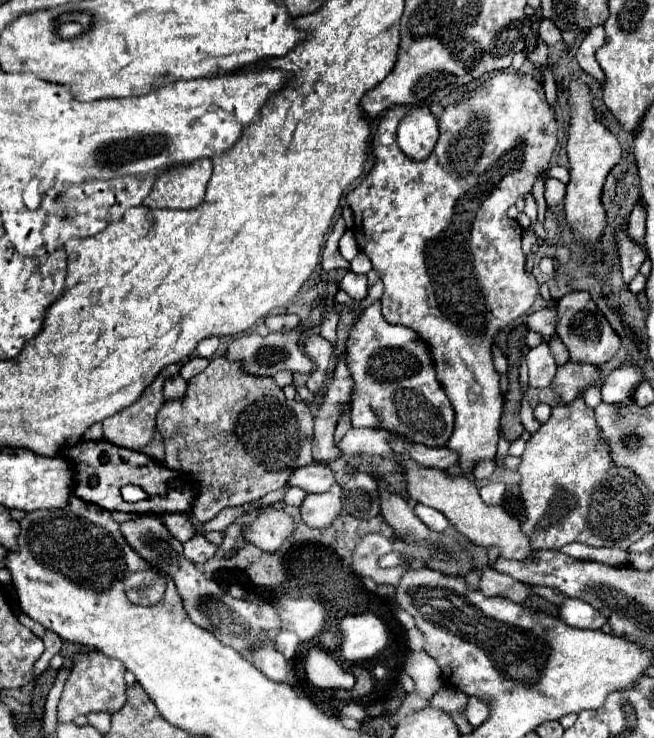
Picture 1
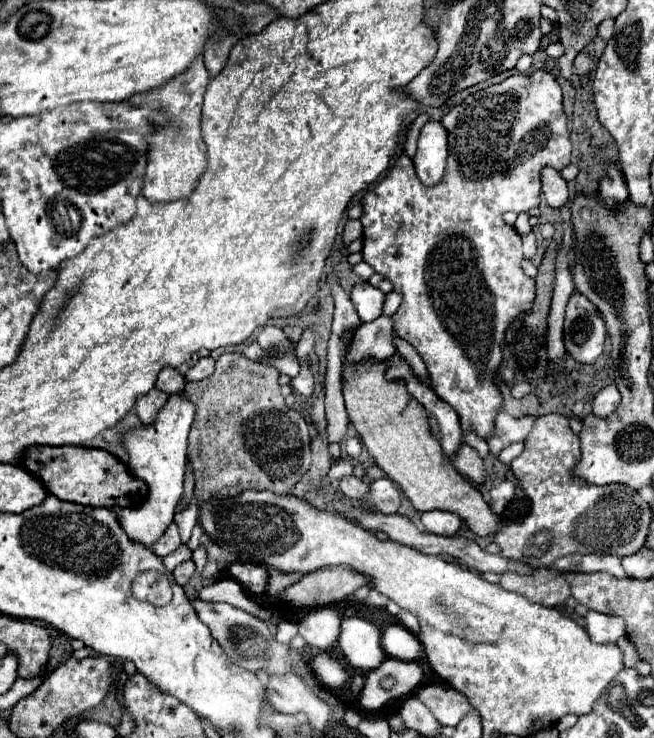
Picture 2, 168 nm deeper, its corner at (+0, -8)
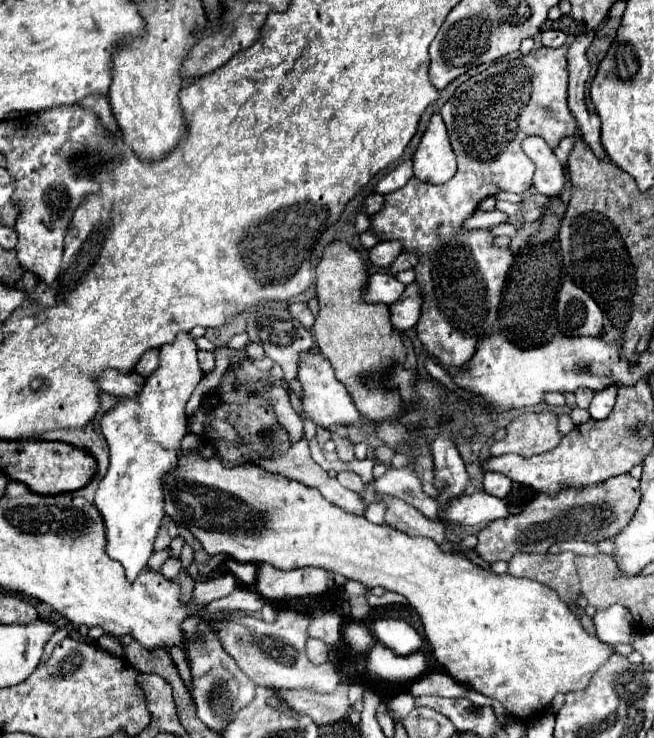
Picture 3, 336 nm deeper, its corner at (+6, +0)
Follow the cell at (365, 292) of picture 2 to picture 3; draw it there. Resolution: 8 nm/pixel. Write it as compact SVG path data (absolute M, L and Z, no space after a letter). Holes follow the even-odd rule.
M376 272L368 276L368 282L364 286L364 300L372 304L392 304L400 298L404 292L404 284L400 284L394 276Z

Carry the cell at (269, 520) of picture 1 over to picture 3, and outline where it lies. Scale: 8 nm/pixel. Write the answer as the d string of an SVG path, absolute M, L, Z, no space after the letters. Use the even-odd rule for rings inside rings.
M180 452L176 470L164 478L164 502L166 514L174 522L184 524L212 556L224 552L240 564L272 564L280 570L316 566L362 582L366 588L382 586L384 590L406 596L422 620L436 660L448 674L456 682L498 700L508 714L518 714L520 720L538 716L540 708L546 708L556 694L584 690L594 672L612 656L612 648L584 632L580 620L552 588L530 578L494 574L472 564L460 552L442 550L430 538L412 538L386 524L376 526L366 518L348 514L330 504L316 488L294 482L282 474L266 472L256 464L224 466L218 458L204 460L198 454Z

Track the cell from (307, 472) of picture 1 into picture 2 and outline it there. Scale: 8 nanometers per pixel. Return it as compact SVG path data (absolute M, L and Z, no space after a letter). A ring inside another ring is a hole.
M350 476L350 478L342 478L342 480L340 480L340 490L342 490L342 494L346 494L348 498L362 502L364 496L370 492L370 484L364 482L364 480L358 480L358 478L354 478L354 476Z

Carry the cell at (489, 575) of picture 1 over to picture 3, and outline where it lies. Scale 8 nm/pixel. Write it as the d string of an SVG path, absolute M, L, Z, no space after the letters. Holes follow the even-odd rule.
M572 552L560 554L514 554L508 562L508 574L530 578L542 582L556 590L556 594L566 602L574 604L580 594L580 580L574 566Z

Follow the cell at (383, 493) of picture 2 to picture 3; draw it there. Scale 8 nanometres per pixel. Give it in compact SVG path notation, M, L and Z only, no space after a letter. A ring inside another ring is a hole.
M388 468L382 478L374 480L374 484L380 494L392 494L420 510L426 518L436 518L438 502L422 492L420 480L412 468Z

